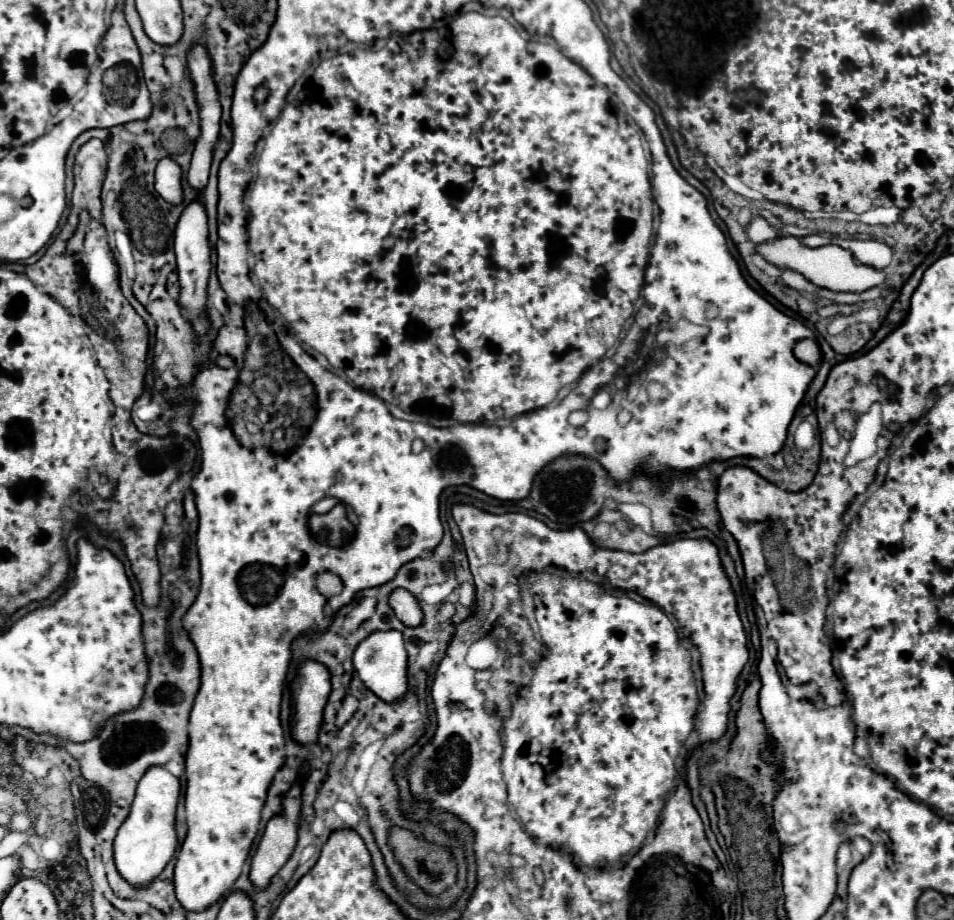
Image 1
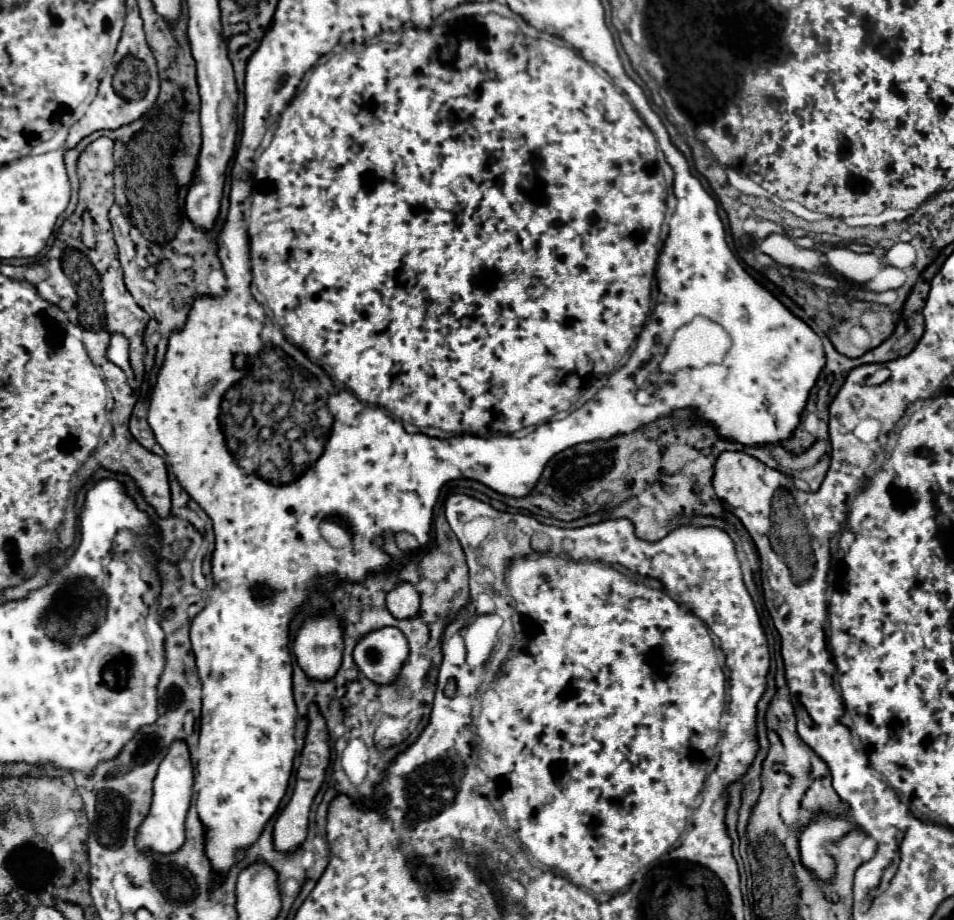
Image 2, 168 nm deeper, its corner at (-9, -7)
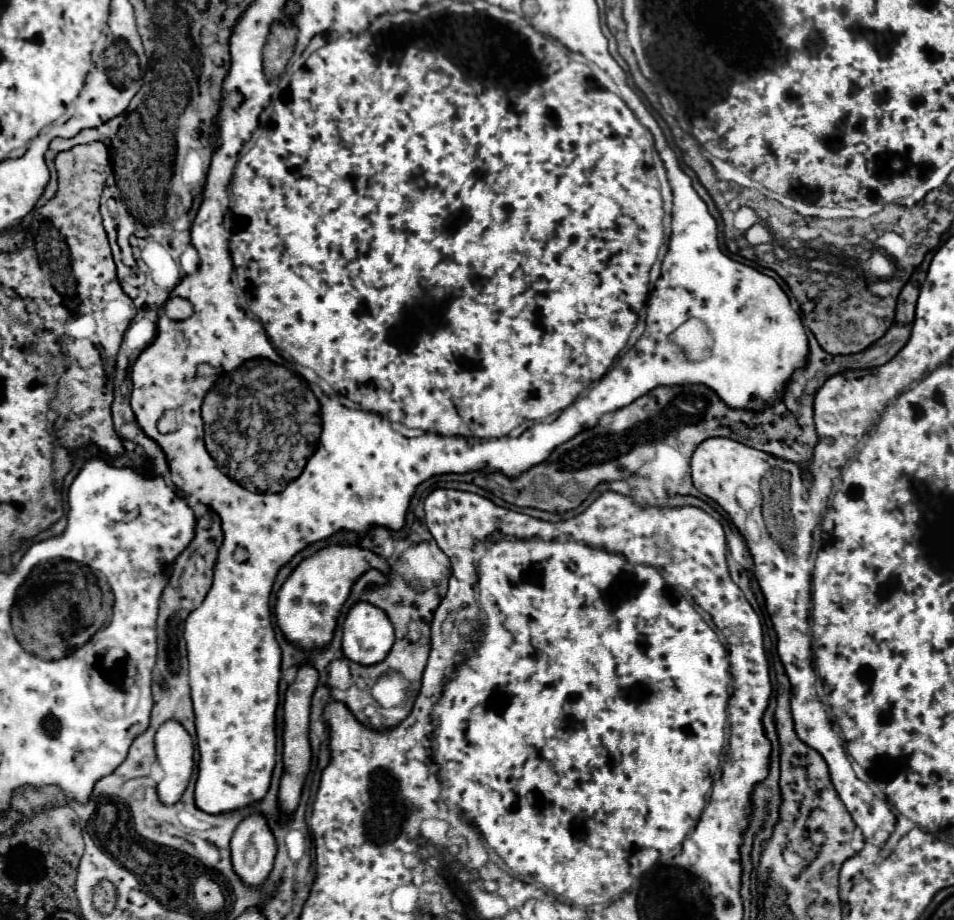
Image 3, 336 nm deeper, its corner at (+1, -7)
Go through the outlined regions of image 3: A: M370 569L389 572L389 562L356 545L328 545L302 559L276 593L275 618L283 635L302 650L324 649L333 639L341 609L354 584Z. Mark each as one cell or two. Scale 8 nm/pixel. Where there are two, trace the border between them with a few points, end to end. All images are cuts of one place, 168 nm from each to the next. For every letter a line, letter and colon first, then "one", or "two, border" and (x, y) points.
A: one

